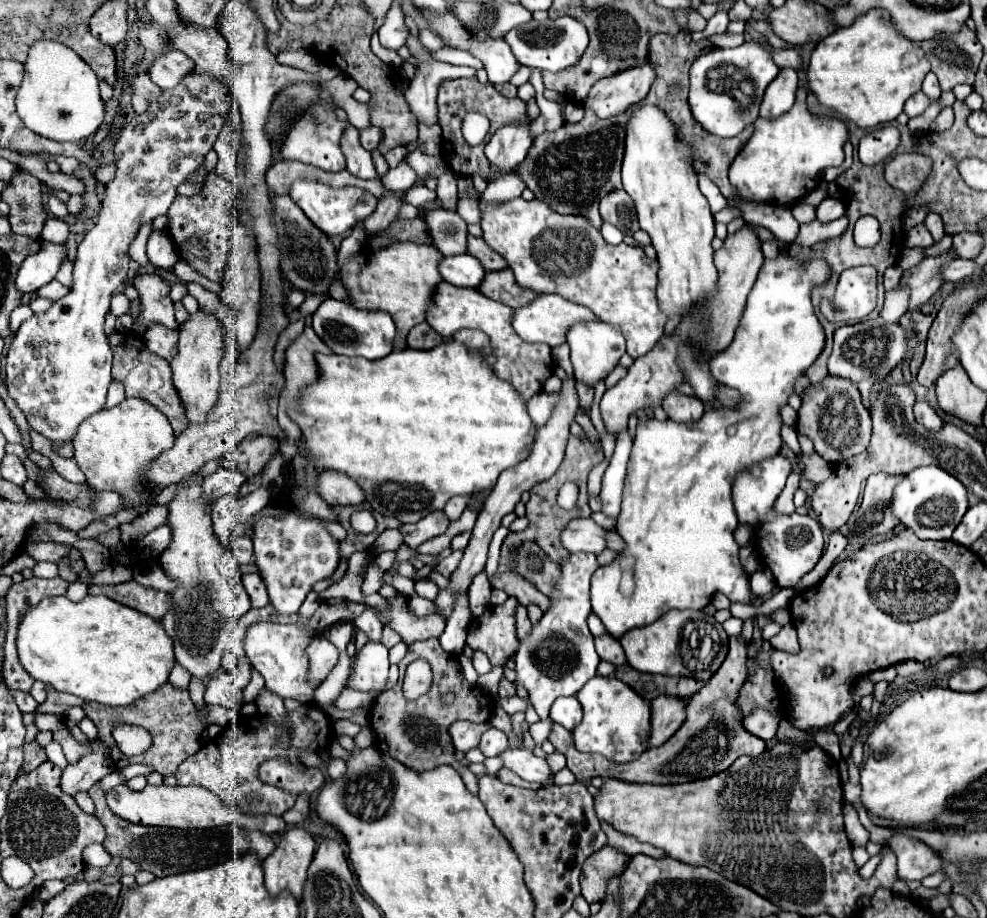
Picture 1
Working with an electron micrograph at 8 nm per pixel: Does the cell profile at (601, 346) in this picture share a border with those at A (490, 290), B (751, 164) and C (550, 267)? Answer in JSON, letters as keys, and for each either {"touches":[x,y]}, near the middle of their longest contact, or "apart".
{"A":"apart","B":"apart","C":{"touches":[616,327]}}

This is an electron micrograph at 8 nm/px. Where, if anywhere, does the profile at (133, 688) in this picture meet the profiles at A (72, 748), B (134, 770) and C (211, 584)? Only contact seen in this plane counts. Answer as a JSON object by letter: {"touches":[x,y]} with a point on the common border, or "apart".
{"A":"apart","B":"apart","C":{"touches":[170,639]}}

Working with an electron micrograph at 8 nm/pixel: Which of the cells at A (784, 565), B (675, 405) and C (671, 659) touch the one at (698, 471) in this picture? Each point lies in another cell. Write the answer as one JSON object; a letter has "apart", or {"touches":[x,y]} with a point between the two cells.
{"A":{"touches":[736,478]},"B":{"touches":[687,422]},"C":{"touches":[659,617]}}

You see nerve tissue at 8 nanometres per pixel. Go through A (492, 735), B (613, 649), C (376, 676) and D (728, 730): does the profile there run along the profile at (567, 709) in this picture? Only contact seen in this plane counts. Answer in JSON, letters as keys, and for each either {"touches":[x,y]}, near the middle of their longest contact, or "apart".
{"A":"apart","B":"apart","C":"apart","D":{"touches":[563,726]}}

